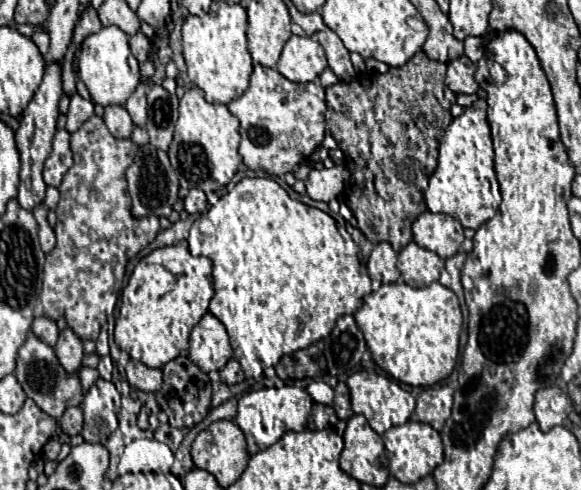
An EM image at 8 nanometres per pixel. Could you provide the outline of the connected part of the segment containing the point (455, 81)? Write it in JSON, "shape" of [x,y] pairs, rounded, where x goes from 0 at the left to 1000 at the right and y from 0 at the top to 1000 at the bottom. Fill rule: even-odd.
{"shape":[[[792,112],[771,129],[768,173],[781,190],[819,190],[823,169],[816,161],[816,149],[819,149],[819,133],[802,112]]]}

